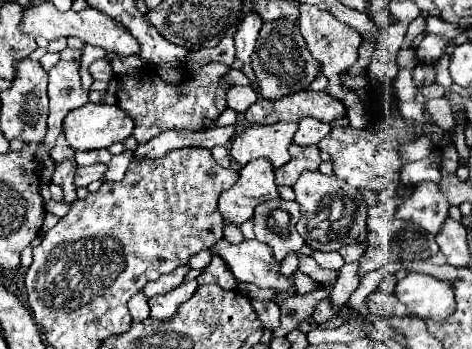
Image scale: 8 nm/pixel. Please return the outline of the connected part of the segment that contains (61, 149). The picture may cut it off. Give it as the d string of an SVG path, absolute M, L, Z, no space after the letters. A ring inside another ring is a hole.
M59 135L57 137L57 145L51 149L51 159L55 163L59 163L59 159L73 159L73 155L75 155L75 151L69 147L69 143L65 141L65 137Z

